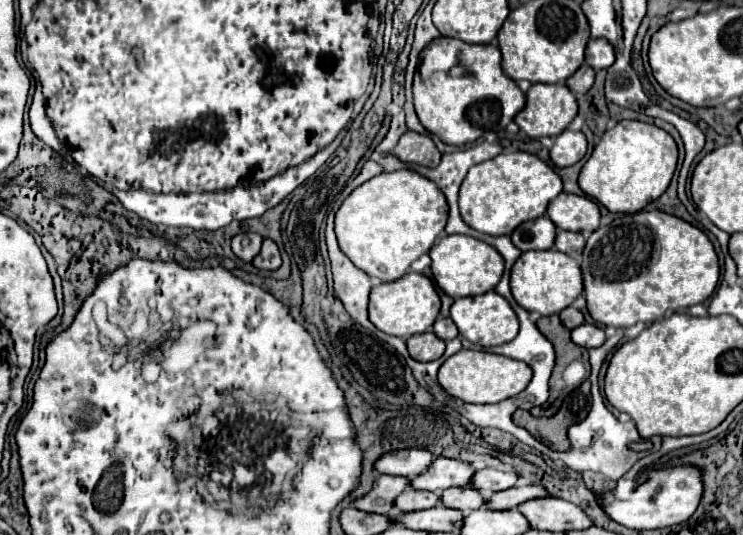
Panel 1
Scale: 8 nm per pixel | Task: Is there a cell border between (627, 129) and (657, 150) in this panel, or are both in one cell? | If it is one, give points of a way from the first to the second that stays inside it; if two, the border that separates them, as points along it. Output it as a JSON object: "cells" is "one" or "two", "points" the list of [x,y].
{"cells":"one","points":[[643,140]]}

